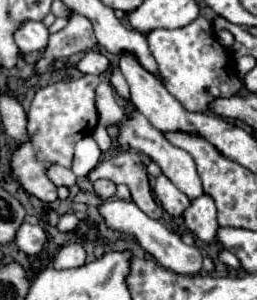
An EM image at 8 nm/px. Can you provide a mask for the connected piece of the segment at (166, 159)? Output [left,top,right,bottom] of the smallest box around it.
[116,108,204,198]

